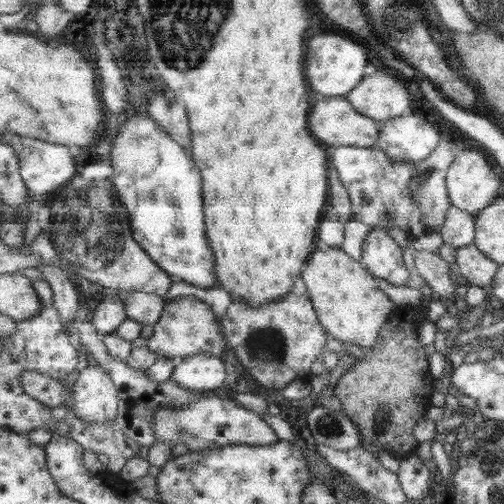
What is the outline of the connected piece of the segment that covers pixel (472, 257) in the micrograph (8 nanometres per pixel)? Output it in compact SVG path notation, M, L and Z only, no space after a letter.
M475 242L457 250L455 271L463 281L471 285L492 285L500 264L485 255Z

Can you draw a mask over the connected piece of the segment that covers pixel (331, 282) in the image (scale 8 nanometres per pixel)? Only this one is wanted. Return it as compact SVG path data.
M320 245L309 259L301 278L329 336L343 343L356 344L364 351L375 346L381 329L397 309L364 264L341 247Z

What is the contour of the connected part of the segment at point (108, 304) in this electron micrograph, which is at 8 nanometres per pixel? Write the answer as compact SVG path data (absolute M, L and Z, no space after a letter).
M107 294L93 312L93 324L100 335L111 334L129 319L122 294Z

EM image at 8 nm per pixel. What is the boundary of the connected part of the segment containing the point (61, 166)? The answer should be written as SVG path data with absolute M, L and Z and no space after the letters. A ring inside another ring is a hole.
M5 132L1 136L1 144L11 146L17 153L20 159L20 174L25 182L26 188L33 193L35 201L51 201L51 196L61 187L67 185L69 178L77 176L74 158L69 154L69 148L52 142L18 136L15 132Z

